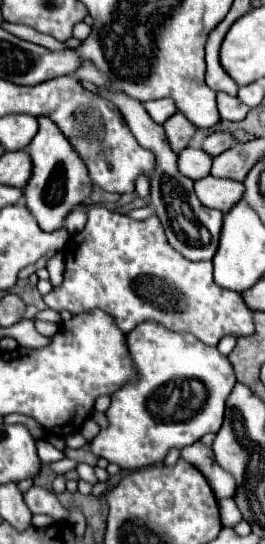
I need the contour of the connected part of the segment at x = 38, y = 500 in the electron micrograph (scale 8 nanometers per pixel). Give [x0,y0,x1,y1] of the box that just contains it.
[25,485,69,521]

